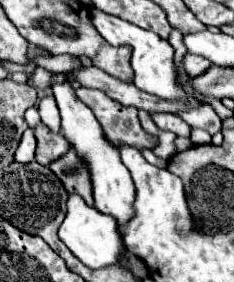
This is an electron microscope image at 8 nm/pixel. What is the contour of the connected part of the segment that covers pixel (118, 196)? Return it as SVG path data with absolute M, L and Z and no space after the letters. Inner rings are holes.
M68 82L58 84L52 88L54 98L58 102L60 108L60 116L62 116L62 136L72 144L72 148L76 150L76 154L82 158L82 162L86 162L86 168L90 172L90 180L92 180L92 192L94 192L94 206L100 212L106 212L110 216L114 216L118 220L118 224L122 226L122 222L130 220L132 216L132 200L134 200L134 182L130 178L128 168L122 164L120 160L120 152L118 148L104 136L102 126L98 124L96 116L92 114L92 110L82 104L74 90L70 88Z

